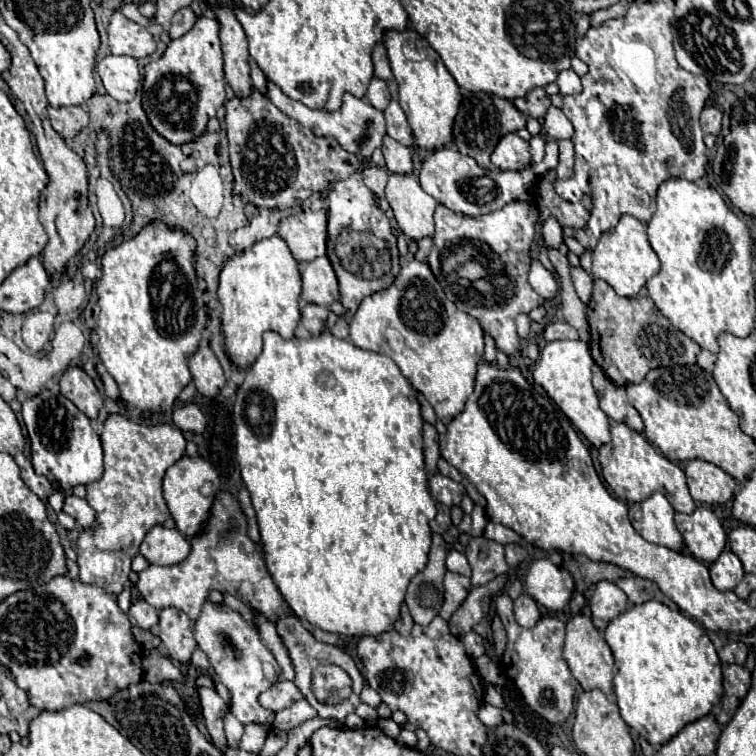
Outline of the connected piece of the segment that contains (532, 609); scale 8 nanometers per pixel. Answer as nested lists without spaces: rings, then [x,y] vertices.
[[[519,595],[513,601],[513,609],[515,609],[515,619],[519,621],[519,625],[523,627],[535,627],[537,621],[541,619],[541,611],[539,605],[535,603],[535,599],[531,595]]]

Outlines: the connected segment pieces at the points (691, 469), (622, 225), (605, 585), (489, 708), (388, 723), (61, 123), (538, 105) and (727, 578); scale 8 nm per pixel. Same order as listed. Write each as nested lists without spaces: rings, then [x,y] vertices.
[[[703,459],[689,461],[685,467],[685,475],[691,497],[699,503],[719,505],[727,503],[733,497],[735,479],[709,461]]]
[[[623,215],[615,229],[601,235],[597,247],[591,251],[593,277],[607,281],[621,297],[635,297],[639,289],[659,273],[659,257],[651,249],[645,233],[645,225],[631,215]]]
[[[599,581],[589,599],[591,617],[595,621],[595,627],[605,629],[611,619],[627,611],[627,605],[629,605],[629,597],[623,593],[623,589],[619,589],[611,581]]]
[[[487,703],[481,705],[481,709],[479,709],[479,713],[477,713],[477,719],[479,719],[485,727],[489,727],[489,729],[493,729],[493,727],[497,727],[497,725],[503,723],[501,709],[497,709],[497,707],[493,707],[493,705],[487,705]]]
[[[379,719],[377,721],[377,727],[391,739],[397,739],[399,737],[399,725],[393,721],[393,719]]]
[[[49,107],[49,117],[53,129],[63,139],[77,137],[77,133],[89,125],[89,113],[83,107],[59,107],[59,109]]]
[[[535,87],[535,89],[531,89],[527,95],[515,99],[513,103],[515,103],[515,107],[517,107],[519,111],[527,113],[529,117],[541,119],[541,117],[547,113],[549,105],[551,105],[551,97],[547,95],[547,91],[545,91],[543,87]]]
[[[729,547],[719,555],[719,559],[709,567],[709,571],[711,571],[711,581],[719,591],[735,589],[739,581],[745,577],[739,557]]]

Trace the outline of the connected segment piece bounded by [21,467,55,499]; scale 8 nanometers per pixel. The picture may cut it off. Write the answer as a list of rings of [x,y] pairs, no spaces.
[[[33,467],[21,469],[21,479],[23,479],[25,485],[27,485],[35,495],[39,495],[41,499],[47,499],[47,497],[55,491],[55,487],[51,485],[51,481],[47,481],[47,477],[43,477],[43,475],[37,475],[37,473],[33,471]]]

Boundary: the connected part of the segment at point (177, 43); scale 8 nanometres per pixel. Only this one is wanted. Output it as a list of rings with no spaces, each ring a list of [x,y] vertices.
[[[199,17],[189,33],[173,39],[165,53],[145,67],[141,103],[151,127],[171,145],[193,143],[207,131],[209,119],[213,119],[217,109],[225,105],[223,55],[217,19]]]

